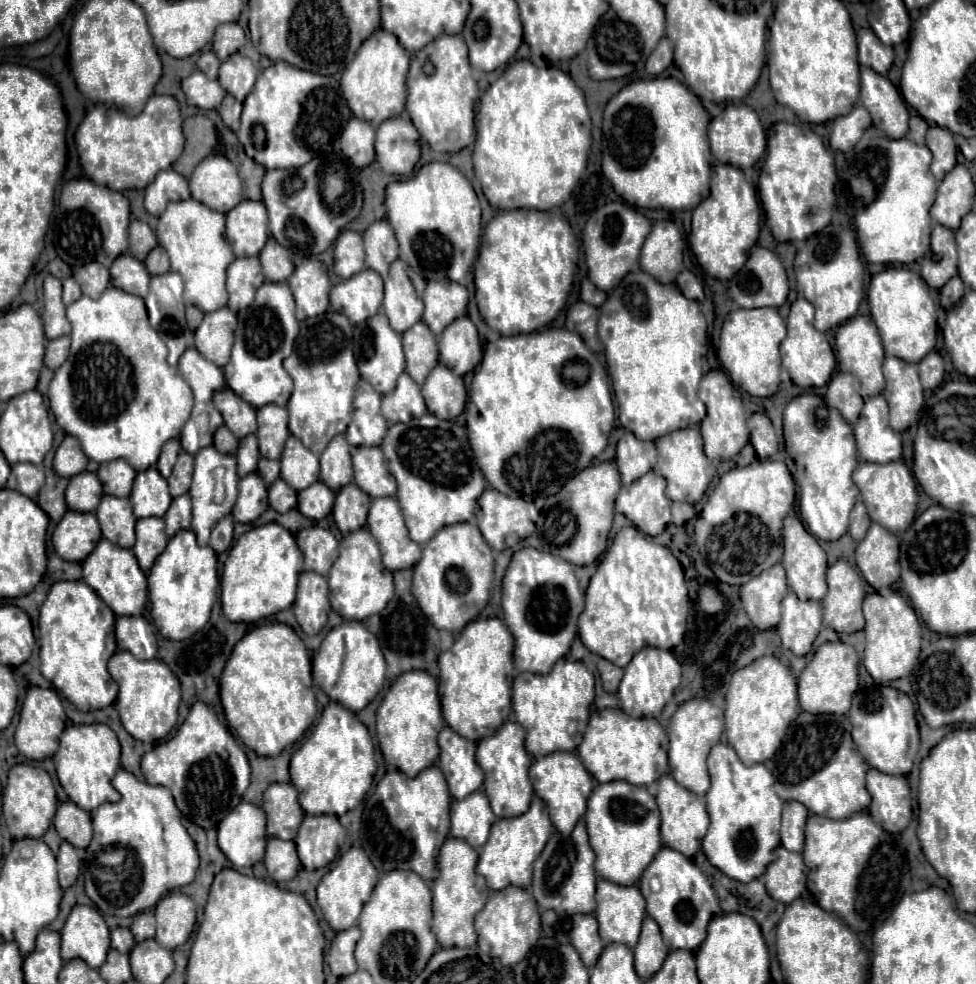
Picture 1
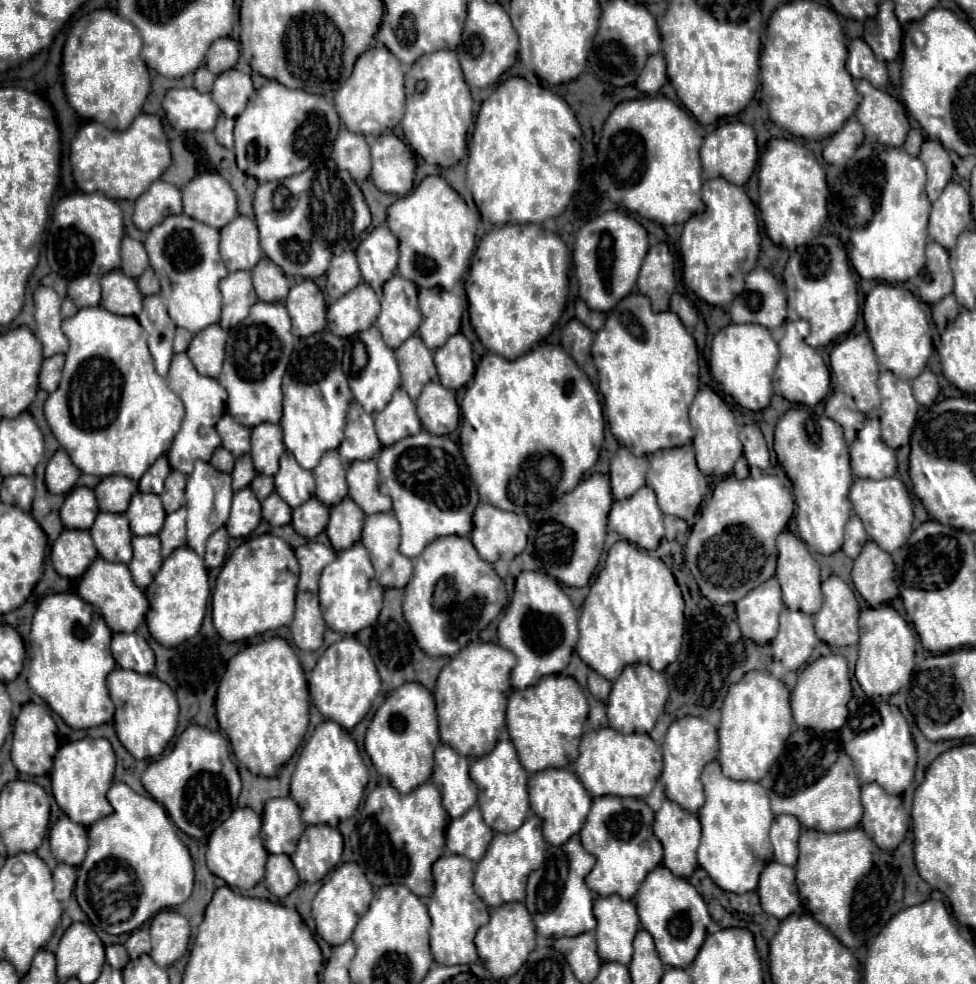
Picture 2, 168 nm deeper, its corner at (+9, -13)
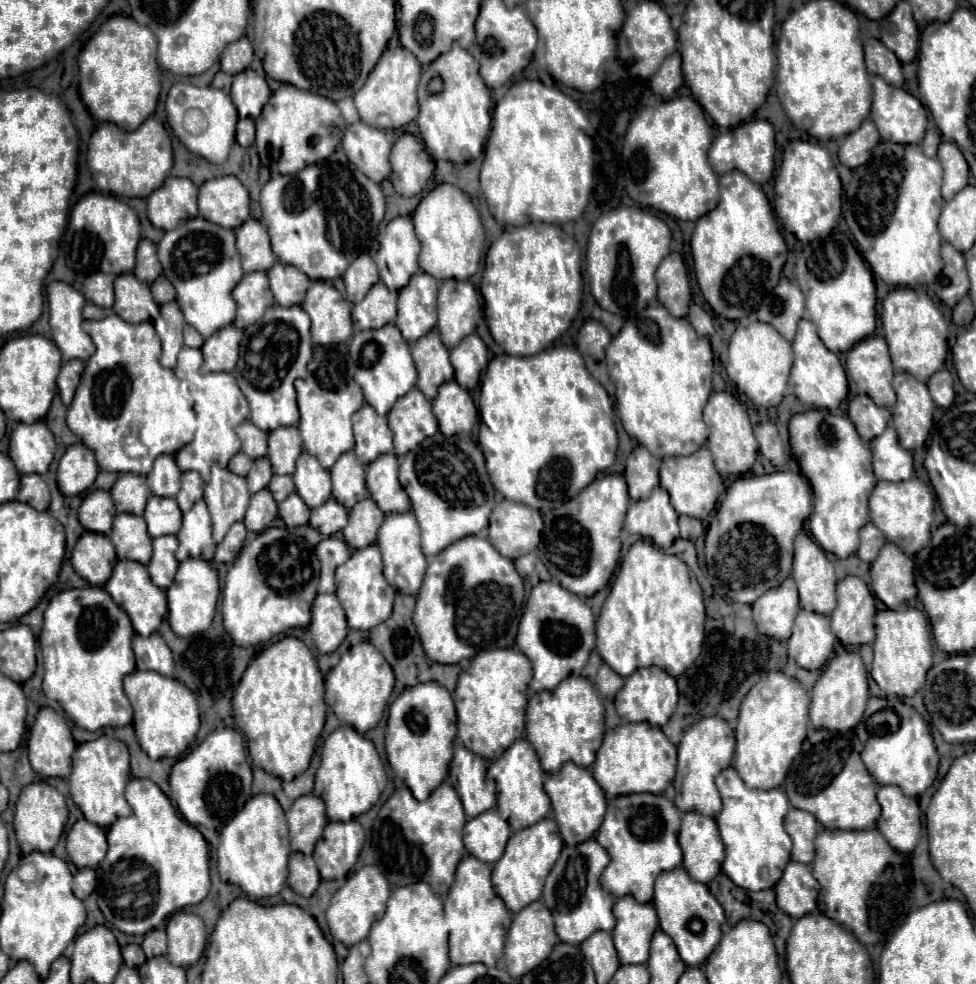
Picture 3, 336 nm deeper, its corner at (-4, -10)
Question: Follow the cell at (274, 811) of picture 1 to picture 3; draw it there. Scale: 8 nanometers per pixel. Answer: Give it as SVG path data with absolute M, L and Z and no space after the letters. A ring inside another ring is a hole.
M314 794L300 796L286 812L286 820L290 830L290 848L294 852L312 854L324 824L328 824L328 818L324 816L324 802Z

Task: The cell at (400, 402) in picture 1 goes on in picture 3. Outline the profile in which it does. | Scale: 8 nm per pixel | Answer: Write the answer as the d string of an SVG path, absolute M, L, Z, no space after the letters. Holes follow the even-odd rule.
M412 388L408 396L402 396L388 412L388 426L394 434L394 452L404 456L420 444L420 440L438 432L432 404L418 388Z

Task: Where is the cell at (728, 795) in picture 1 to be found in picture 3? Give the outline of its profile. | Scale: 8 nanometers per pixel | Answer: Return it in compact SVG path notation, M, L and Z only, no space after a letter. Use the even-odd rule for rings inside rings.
M732 766L724 768L718 774L716 786L722 796L722 812L716 816L716 824L726 852L722 872L736 886L746 890L772 888L780 878L784 864L788 864L792 850L792 840L784 830L784 816L790 810L788 796L780 788L748 788Z

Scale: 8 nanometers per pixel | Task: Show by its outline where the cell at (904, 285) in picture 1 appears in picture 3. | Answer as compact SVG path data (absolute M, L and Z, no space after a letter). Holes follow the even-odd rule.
M894 288L882 300L882 328L884 338L890 348L892 364L896 370L910 372L918 380L928 380L932 372L938 372L944 366L948 352L948 326L942 312L934 306L926 292L916 292L912 288Z

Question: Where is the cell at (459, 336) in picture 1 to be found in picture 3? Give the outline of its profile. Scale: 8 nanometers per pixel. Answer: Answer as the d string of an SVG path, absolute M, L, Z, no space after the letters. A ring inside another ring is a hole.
M478 334L466 336L450 350L454 378L464 390L472 390L480 382L480 372L488 366L488 348Z

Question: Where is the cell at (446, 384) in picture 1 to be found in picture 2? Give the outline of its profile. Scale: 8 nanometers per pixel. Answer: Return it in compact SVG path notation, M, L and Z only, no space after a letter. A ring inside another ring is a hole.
M439 381L427 383L417 399L417 413L423 429L431 435L449 435L459 425L459 405L455 391L443 387Z

